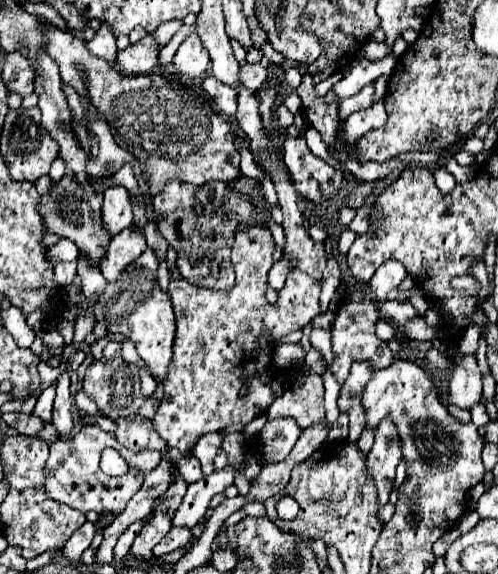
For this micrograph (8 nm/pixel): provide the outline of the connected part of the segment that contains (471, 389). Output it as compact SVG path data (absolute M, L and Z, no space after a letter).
M475 353L463 355L455 365L449 389L449 401L461 409L471 409L481 399L481 371Z

